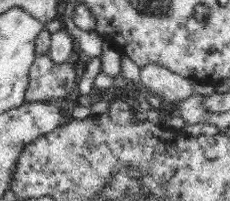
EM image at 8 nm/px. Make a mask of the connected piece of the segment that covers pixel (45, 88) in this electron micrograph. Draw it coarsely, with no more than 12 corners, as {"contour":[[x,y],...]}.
{"contour":[[36,56],[24,101],[61,102],[77,88],[72,60]]}

